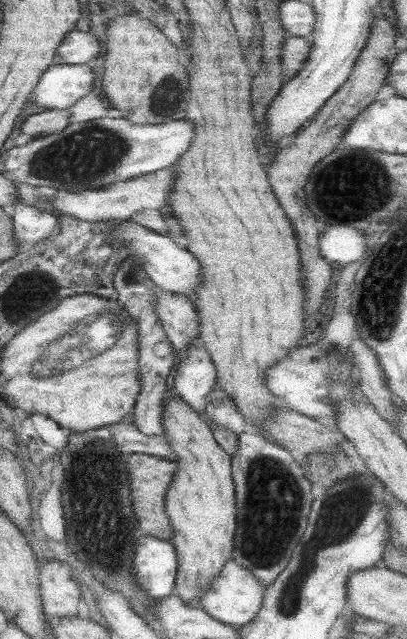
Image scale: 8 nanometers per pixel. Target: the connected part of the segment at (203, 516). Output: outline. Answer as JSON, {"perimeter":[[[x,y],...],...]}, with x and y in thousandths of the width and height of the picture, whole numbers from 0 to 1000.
{"perimeter":[[[405,612],[396,640],[398,681],[430,712],[425,751],[410,761],[403,800],[425,831],[418,850],[432,867],[432,897],[420,931],[484,948],[509,912],[565,875],[582,823],[565,715],[523,685],[491,648],[430,615]]]}

